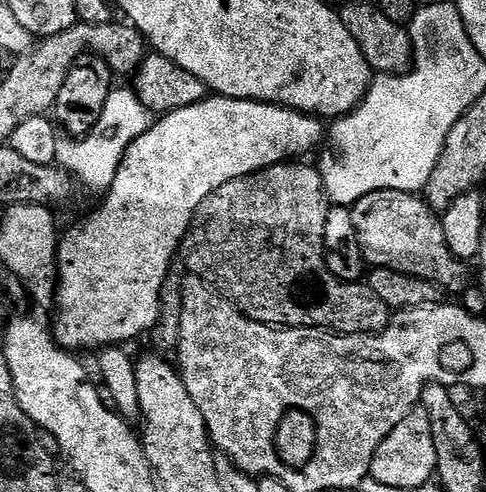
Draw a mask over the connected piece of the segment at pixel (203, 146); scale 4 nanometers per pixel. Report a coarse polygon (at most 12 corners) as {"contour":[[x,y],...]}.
{"contour":[[210,95],[135,138],[57,245],[53,339],[159,318],[193,213],[318,117]]}

